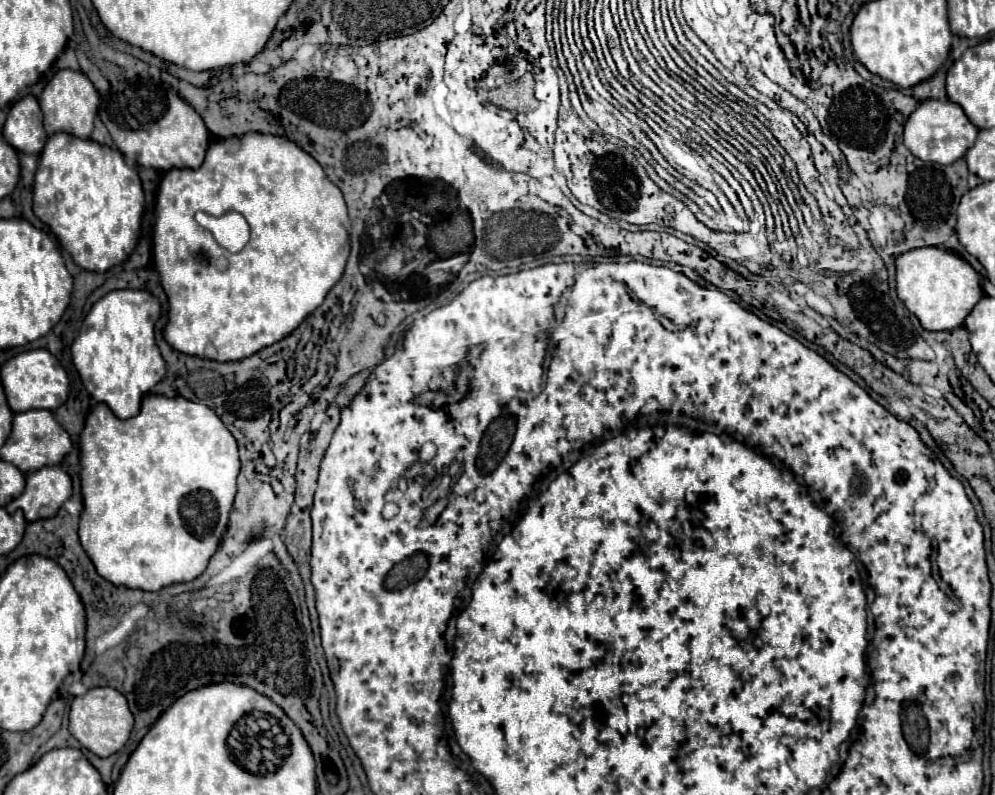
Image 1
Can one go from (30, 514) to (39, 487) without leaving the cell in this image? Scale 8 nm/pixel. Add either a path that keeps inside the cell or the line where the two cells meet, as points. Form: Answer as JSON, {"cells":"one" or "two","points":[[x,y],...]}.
{"cells":"one","points":[[37,501]]}

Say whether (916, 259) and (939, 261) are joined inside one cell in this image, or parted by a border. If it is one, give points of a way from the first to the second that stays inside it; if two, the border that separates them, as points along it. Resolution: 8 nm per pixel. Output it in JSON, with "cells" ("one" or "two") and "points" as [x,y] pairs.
{"cells":"one","points":[[928,261]]}

